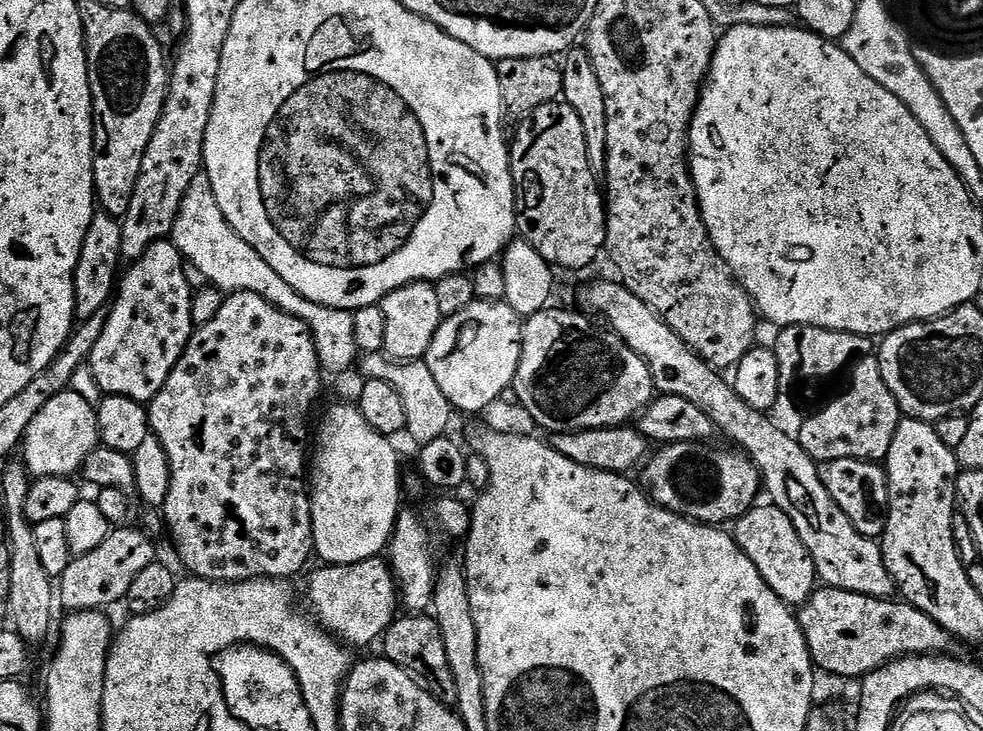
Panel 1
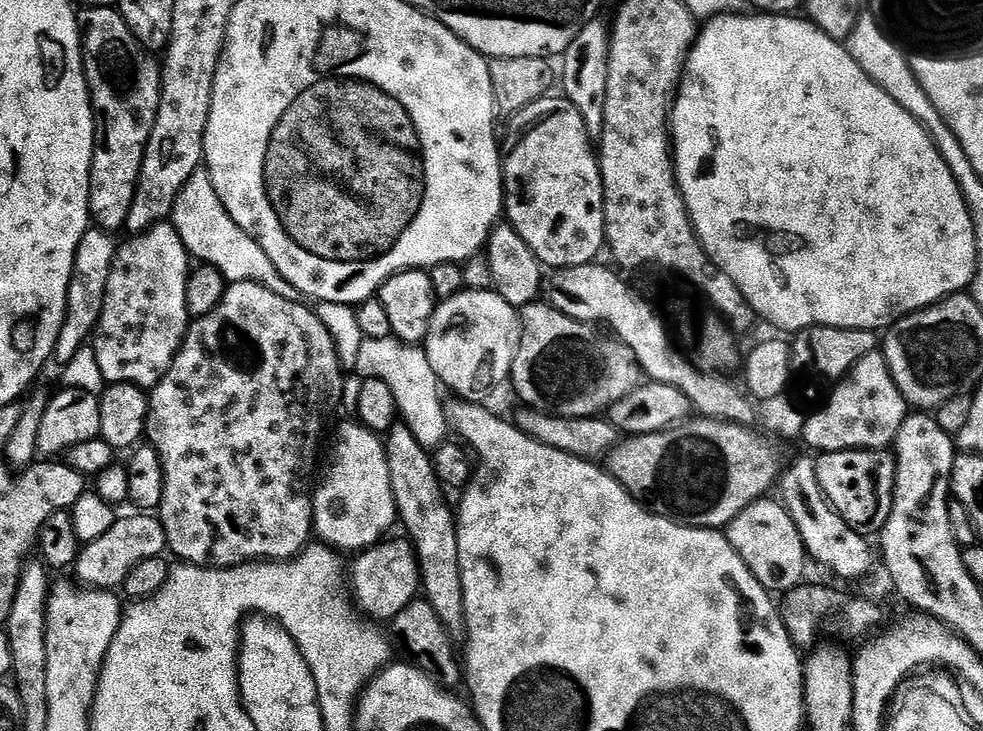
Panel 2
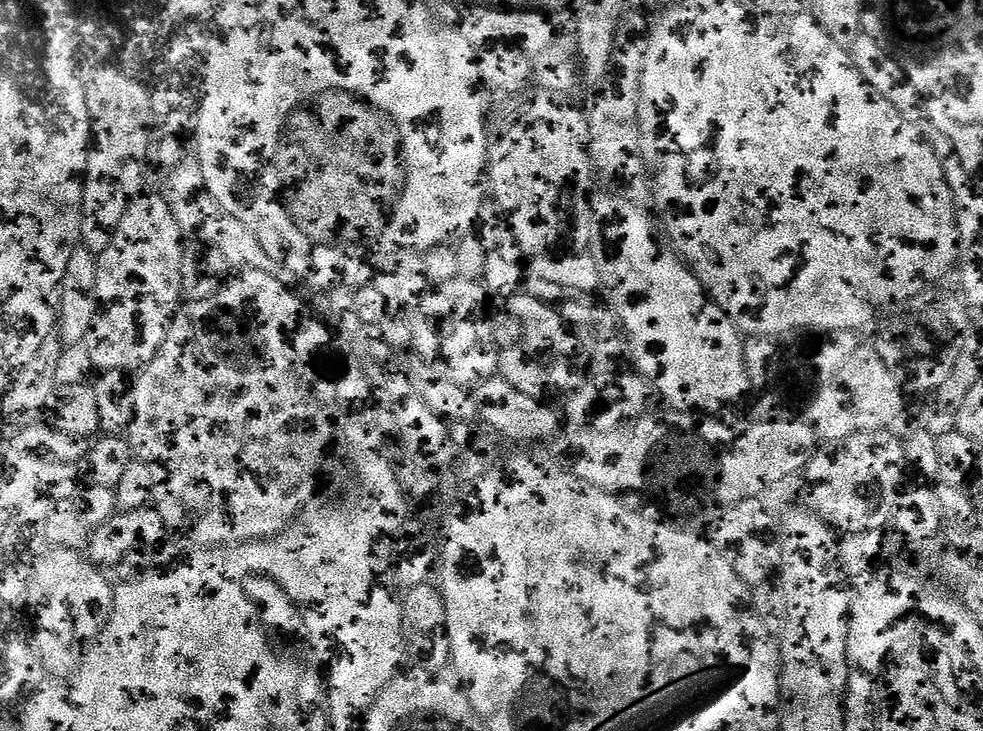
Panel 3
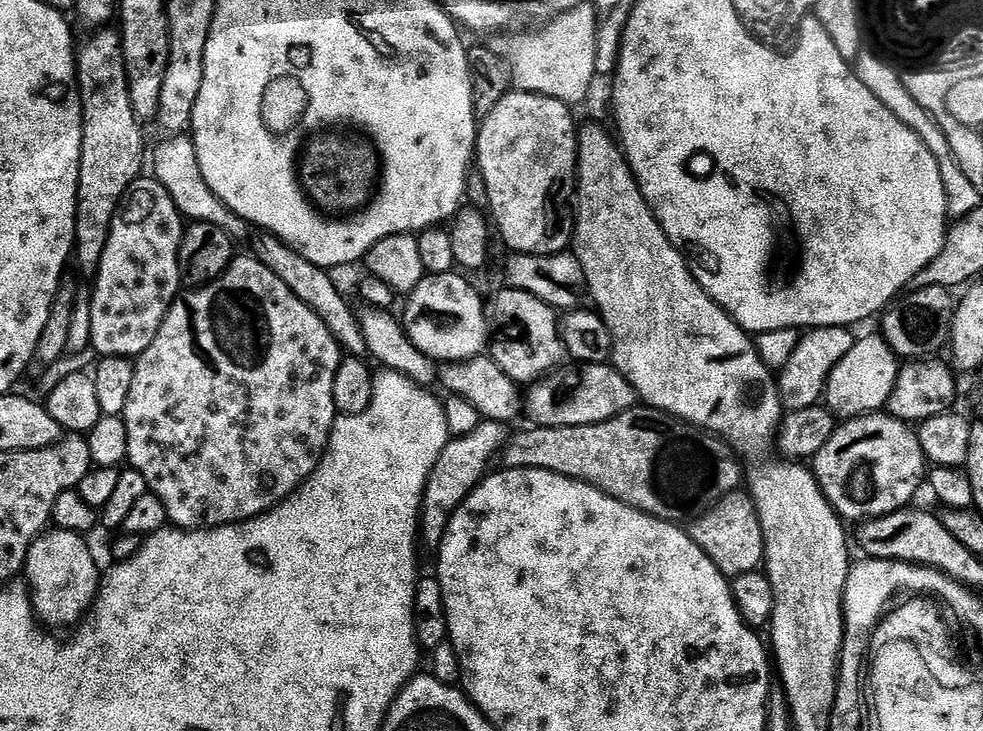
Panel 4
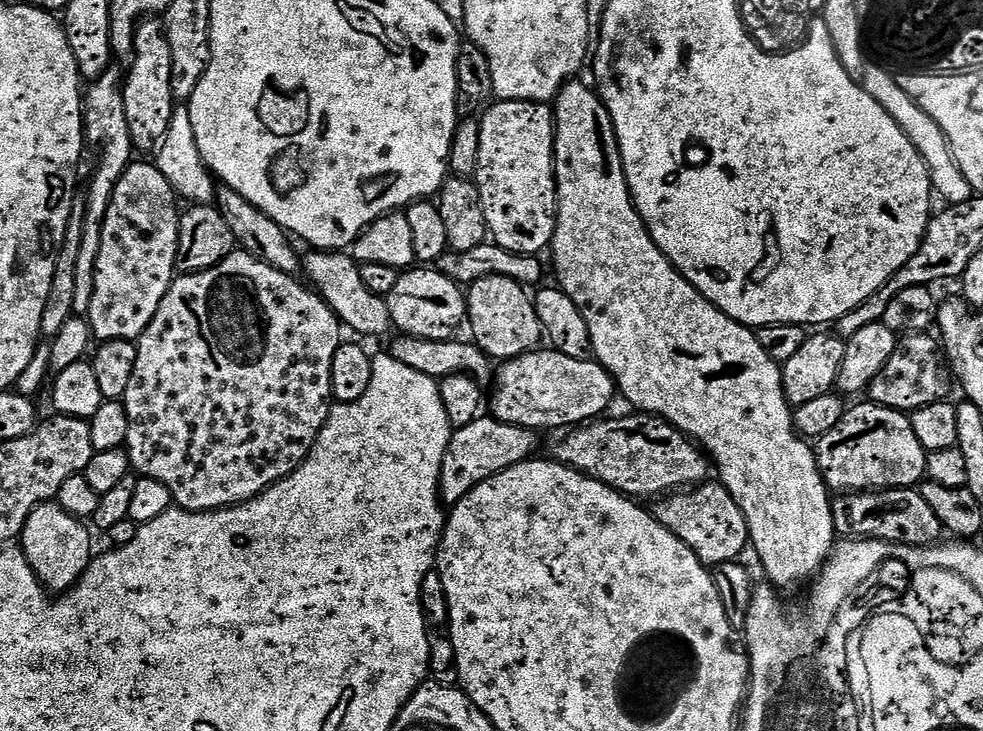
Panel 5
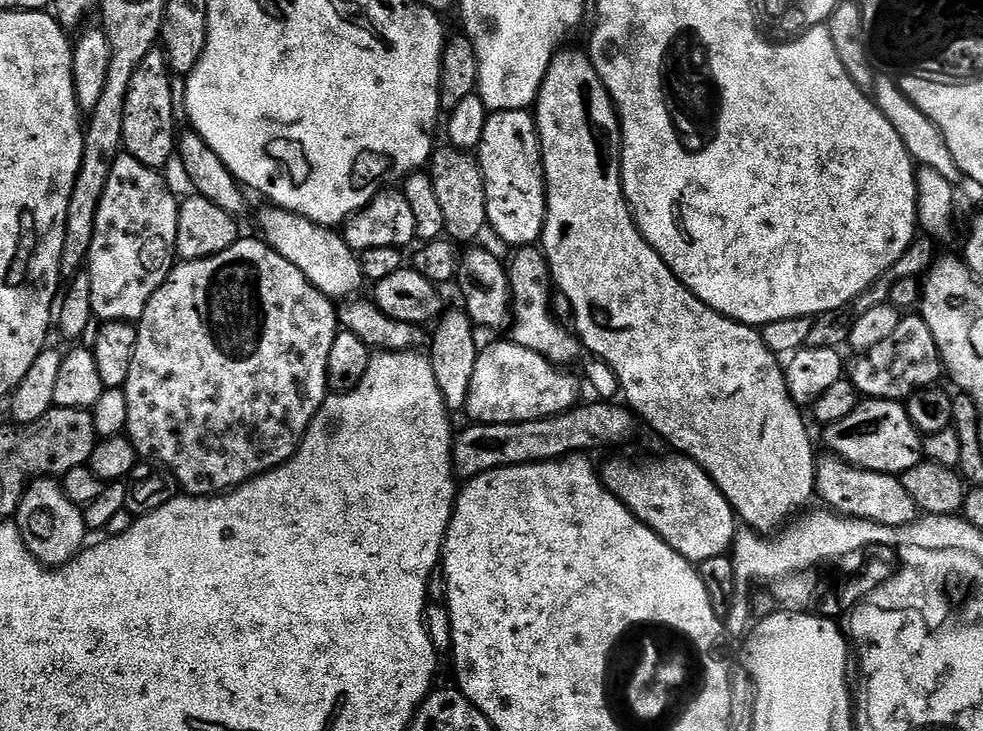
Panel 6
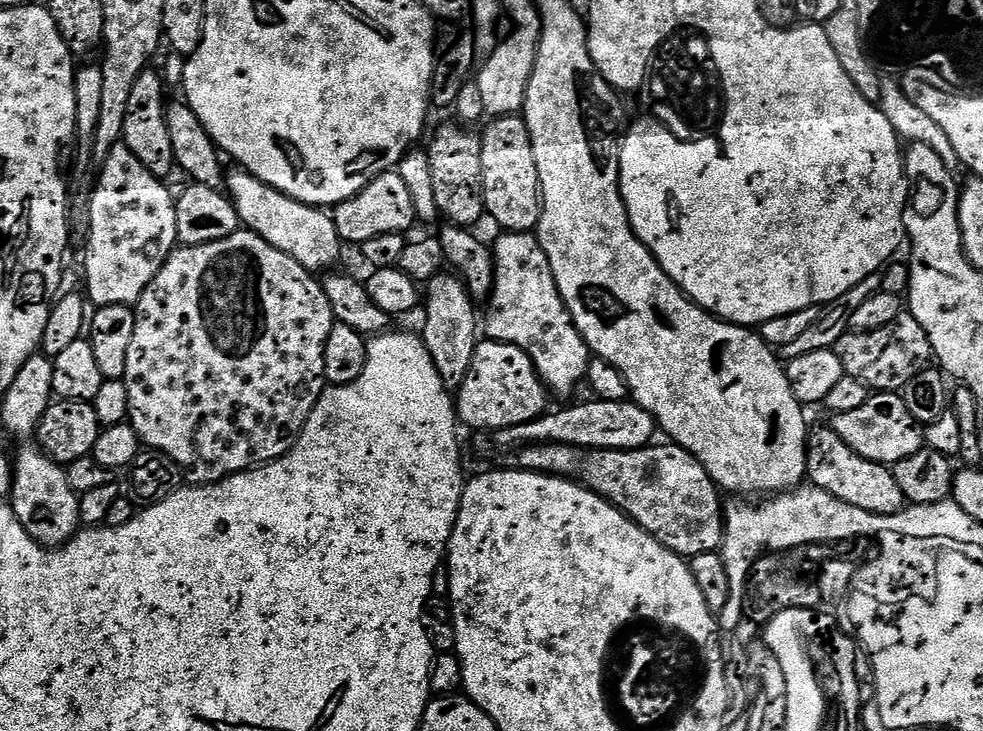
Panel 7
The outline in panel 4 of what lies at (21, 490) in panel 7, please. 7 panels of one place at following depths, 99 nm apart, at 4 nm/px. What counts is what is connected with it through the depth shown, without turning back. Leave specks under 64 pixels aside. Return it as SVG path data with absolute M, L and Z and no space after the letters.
M52 526L40 533L28 551L24 572L32 594L32 611L36 619L49 630L75 629L96 601L102 572L96 569L96 560L84 540L87 539L79 532Z

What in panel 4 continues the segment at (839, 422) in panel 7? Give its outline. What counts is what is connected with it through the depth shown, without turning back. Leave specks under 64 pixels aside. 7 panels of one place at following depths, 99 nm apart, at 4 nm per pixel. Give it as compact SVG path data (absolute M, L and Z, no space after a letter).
M884 410L844 420L830 442L812 457L810 467L824 497L845 522L873 520L909 507L912 495L926 480L924 451L915 431Z

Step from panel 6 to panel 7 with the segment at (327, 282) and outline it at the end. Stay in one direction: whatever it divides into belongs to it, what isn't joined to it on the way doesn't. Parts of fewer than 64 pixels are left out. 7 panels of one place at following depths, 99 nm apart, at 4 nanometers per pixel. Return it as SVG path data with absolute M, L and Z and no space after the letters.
M235 171L227 173L226 192L236 207L236 213L240 215L241 225L247 231L258 234L270 242L270 246L282 250L282 254L294 258L294 262L313 274L319 273L319 268L328 270L335 265L332 263L340 256L342 241L331 215L325 209L298 202L274 190L274 186L266 186L266 182L254 178L248 172Z

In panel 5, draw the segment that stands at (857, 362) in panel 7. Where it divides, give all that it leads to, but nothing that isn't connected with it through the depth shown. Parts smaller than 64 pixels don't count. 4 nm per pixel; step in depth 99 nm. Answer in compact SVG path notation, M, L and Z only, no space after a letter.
M914 332L905 335L897 343L894 354L890 354L890 362L882 366L882 374L874 378L867 390L866 396L871 403L892 408L895 412L910 414L922 406L930 406L951 397L952 384L954 388L952 369L941 341L933 336L928 332Z

